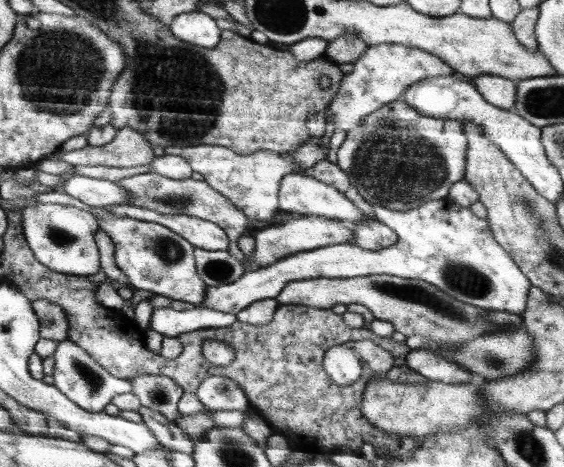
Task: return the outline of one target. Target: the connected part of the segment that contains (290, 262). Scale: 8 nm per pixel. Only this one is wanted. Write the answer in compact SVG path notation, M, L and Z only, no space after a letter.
M447 196L423 203L421 207L409 211L393 211L392 208L381 207L380 205L371 205L371 207L375 219L388 224L399 236L399 241L392 246L381 248L379 251L371 251L370 249L361 249L352 243L345 243L318 247L309 251L298 251L267 267L245 269L243 275L240 275L240 278L233 283L227 283L219 287L208 287L208 297L198 306L236 315L236 313L254 302L266 298L276 299L289 282L298 279L317 277L333 279L337 277L349 278L359 277L360 275L387 274L407 279L422 279L435 287L439 287L441 291L445 291L445 294L453 297L453 299L475 307L483 307L489 311L523 313L532 283L523 275L511 255L494 238L488 221L479 219L477 215L471 212L470 208L453 203L453 200Z

